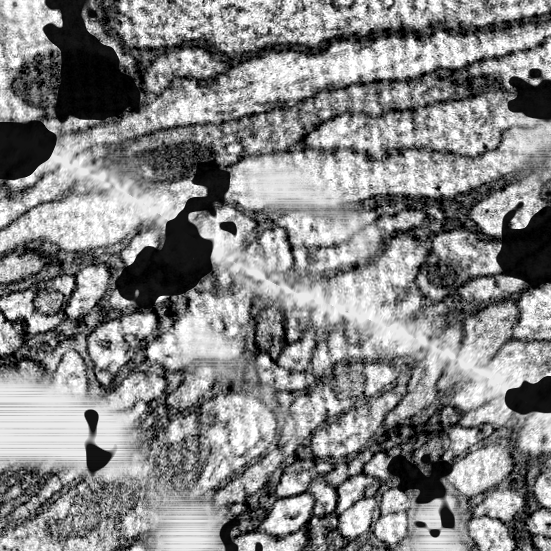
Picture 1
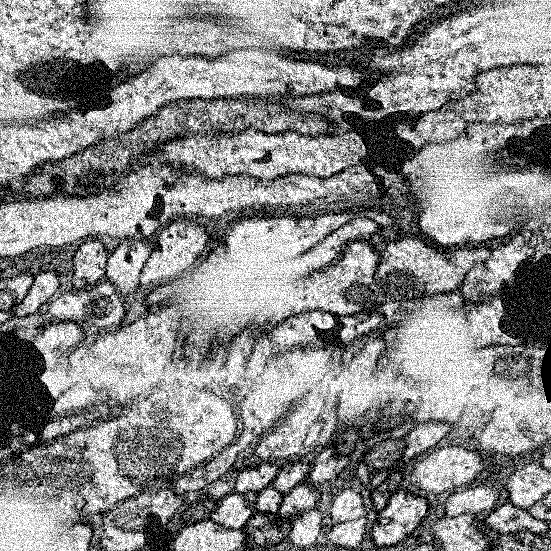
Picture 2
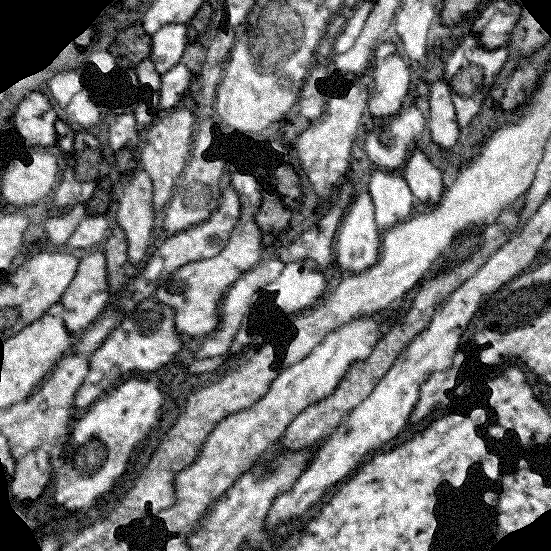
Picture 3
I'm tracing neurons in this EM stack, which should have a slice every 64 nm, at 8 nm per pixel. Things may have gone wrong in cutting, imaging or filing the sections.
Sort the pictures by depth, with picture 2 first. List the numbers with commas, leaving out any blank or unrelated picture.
2, 3, 1

